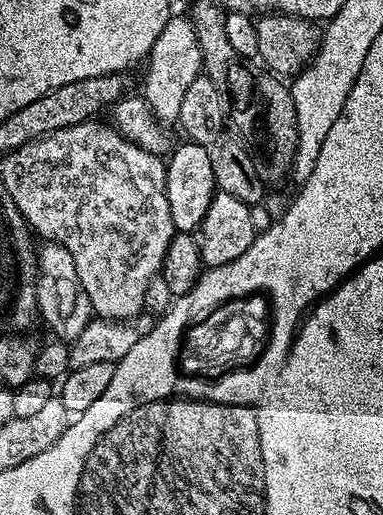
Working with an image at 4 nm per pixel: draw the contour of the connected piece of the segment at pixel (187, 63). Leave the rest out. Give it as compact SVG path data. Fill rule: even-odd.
M171 16L170 20L166 22L164 31L160 31L160 35L156 35L156 43L152 43L148 64L150 66L146 69L146 86L140 90L141 96L144 98L146 106L154 112L159 121L177 122L180 115L180 103L184 100L188 87L192 87L192 83L204 69L202 48L194 30L194 22L190 20L189 16Z

